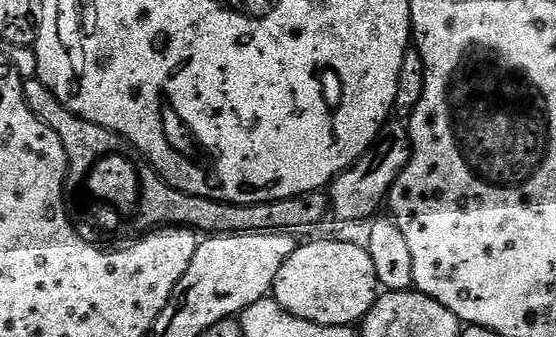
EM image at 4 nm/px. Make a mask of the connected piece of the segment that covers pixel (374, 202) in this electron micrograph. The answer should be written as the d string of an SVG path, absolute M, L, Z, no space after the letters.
M389 120L380 127L374 136L372 143L362 152L362 156L356 159L351 166L347 166L343 172L337 174L330 183L330 210L333 215L337 214L344 222L360 222L371 219L377 213L379 206L383 207L388 200L388 194L392 186L398 180L400 173L406 168L406 164L412 155L412 140L408 137L407 125L402 121Z

